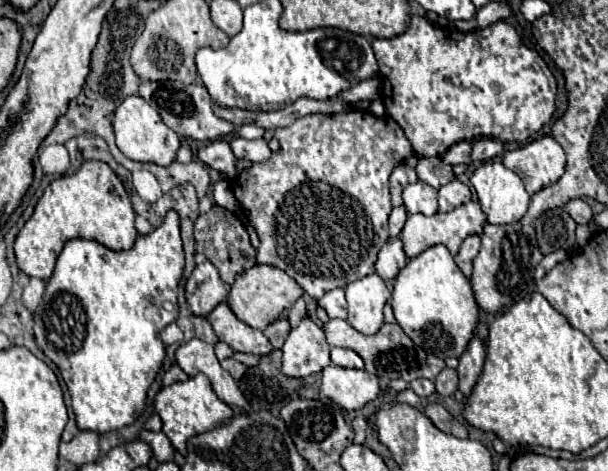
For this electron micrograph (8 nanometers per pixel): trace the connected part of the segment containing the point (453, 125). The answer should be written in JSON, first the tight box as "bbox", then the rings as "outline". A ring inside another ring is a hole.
{"bbox":[372,16,556,156],"outline":[[[412,16],[412,22],[410,26],[406,28],[404,34],[396,36],[396,38],[376,38],[372,40],[372,48],[374,48],[374,54],[378,58],[378,66],[380,66],[380,80],[382,80],[382,102],[386,106],[386,112],[402,126],[406,138],[410,140],[414,152],[418,156],[442,156],[452,144],[460,142],[460,140],[474,140],[474,138],[494,138],[494,140],[502,140],[502,142],[518,142],[518,144],[524,144],[526,140],[530,140],[536,132],[542,130],[542,126],[546,122],[550,122],[550,118],[554,116],[554,110],[556,110],[556,78],[554,74],[550,72],[548,64],[542,60],[542,56],[536,52],[536,50],[530,50],[528,46],[522,44],[518,32],[504,20],[496,22],[496,24],[490,24],[486,28],[480,28],[480,30],[472,30],[472,32],[458,32],[458,30],[448,30],[448,36],[436,28],[434,24],[428,22],[426,16]]]}

